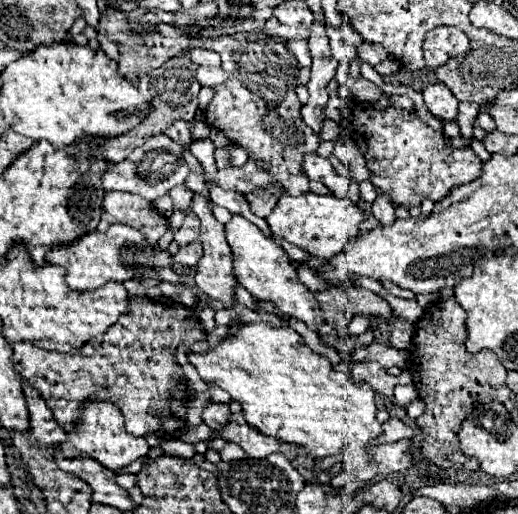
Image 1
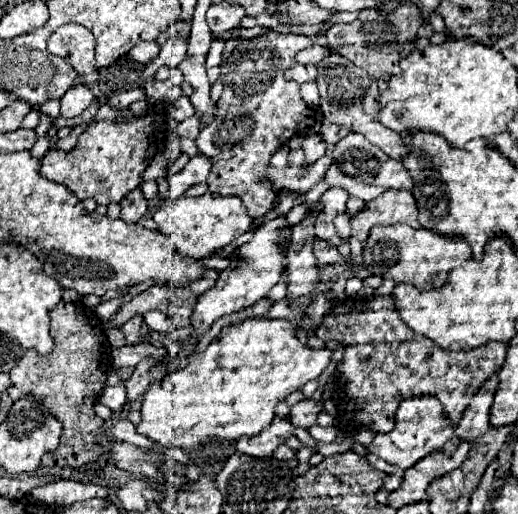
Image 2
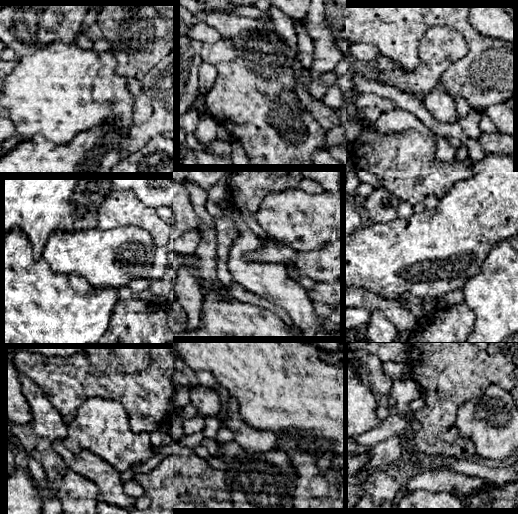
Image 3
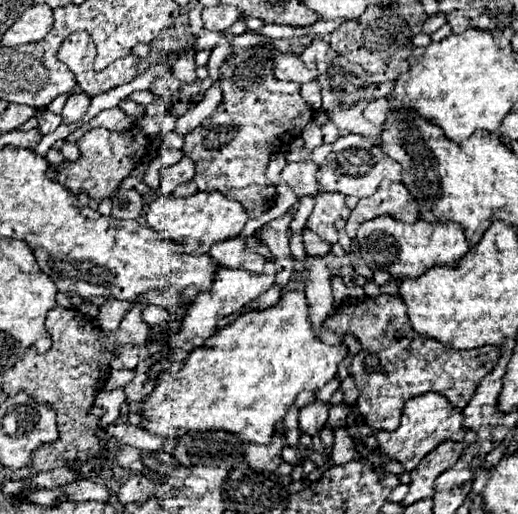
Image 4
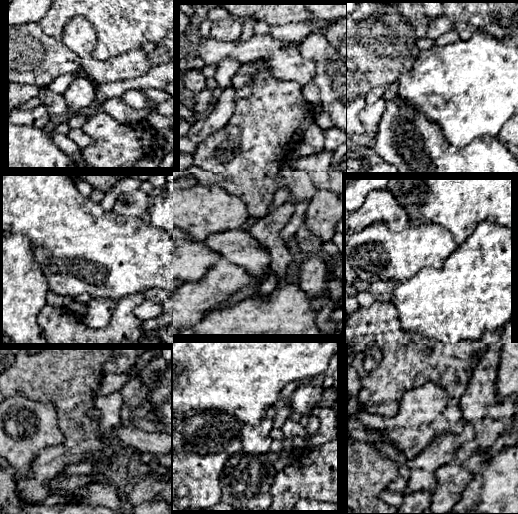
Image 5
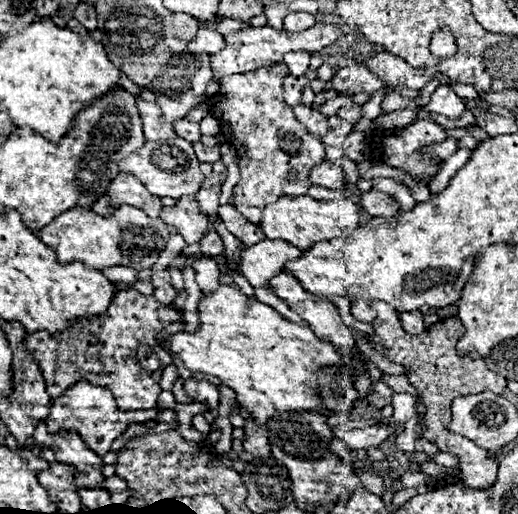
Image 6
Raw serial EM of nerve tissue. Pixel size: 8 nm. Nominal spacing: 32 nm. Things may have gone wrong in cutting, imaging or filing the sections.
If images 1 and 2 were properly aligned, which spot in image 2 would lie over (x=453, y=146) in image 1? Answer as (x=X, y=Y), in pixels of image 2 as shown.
(x=64, y=146)

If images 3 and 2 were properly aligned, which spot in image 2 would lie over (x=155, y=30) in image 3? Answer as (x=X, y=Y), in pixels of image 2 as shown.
(x=357, y=33)

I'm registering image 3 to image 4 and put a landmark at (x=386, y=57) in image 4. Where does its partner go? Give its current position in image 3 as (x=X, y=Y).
(x=134, y=56)

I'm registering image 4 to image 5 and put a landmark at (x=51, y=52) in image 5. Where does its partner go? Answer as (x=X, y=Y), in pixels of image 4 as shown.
(x=50, y=72)

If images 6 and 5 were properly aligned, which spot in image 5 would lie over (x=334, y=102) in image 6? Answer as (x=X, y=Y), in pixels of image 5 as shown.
(x=186, y=110)

